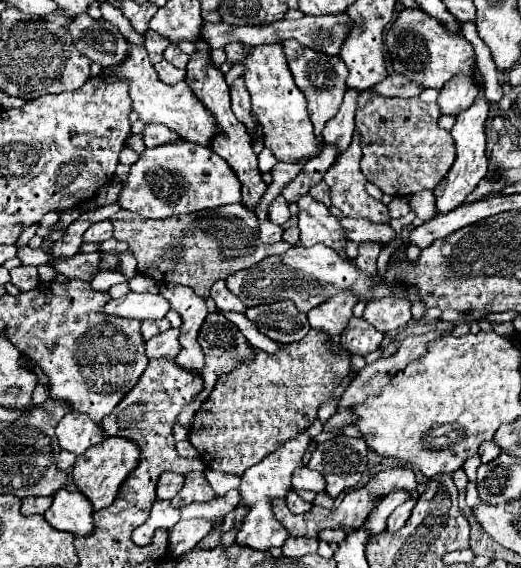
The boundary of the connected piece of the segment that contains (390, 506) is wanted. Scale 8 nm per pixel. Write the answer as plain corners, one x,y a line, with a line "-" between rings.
397,490
397,492
391,492
391,494
383,496
383,500
379,500
379,504
373,508
373,512
369,514
369,518
365,520
367,528
371,528
373,534
379,534
379,532
387,530
387,518
407,498
409,498
409,494
405,490

